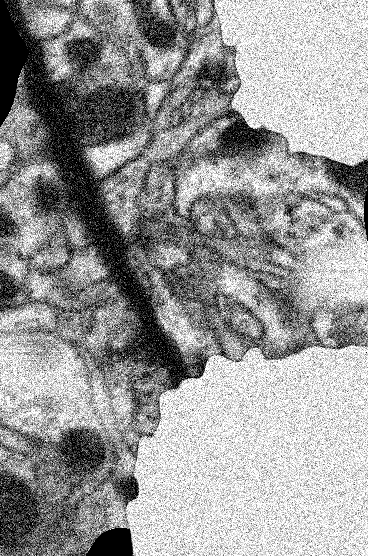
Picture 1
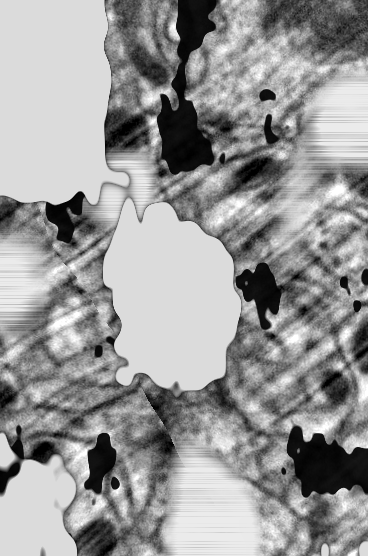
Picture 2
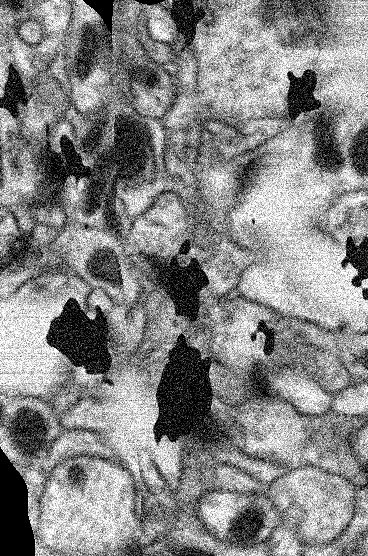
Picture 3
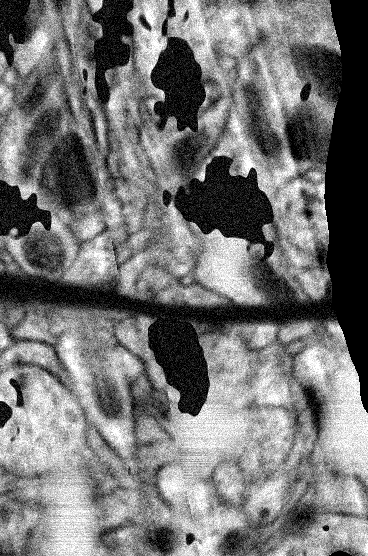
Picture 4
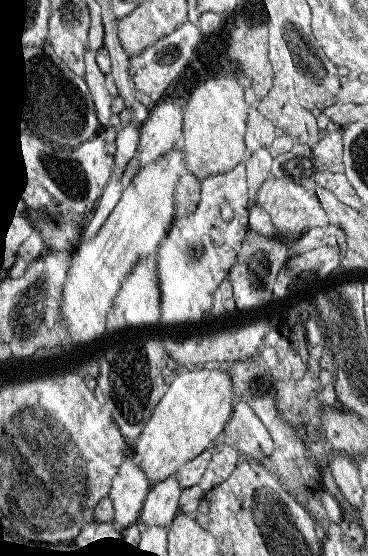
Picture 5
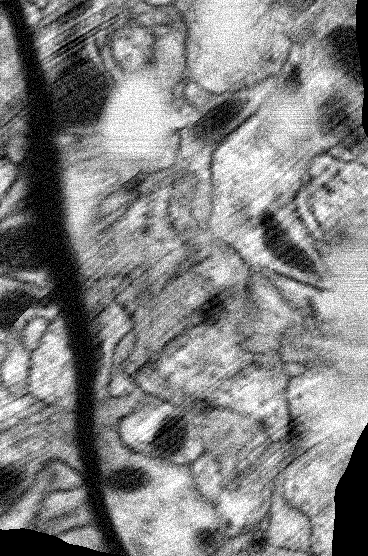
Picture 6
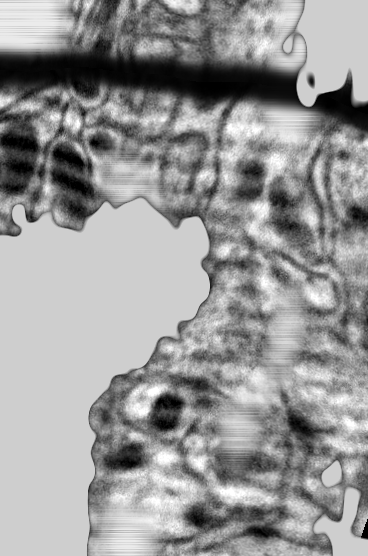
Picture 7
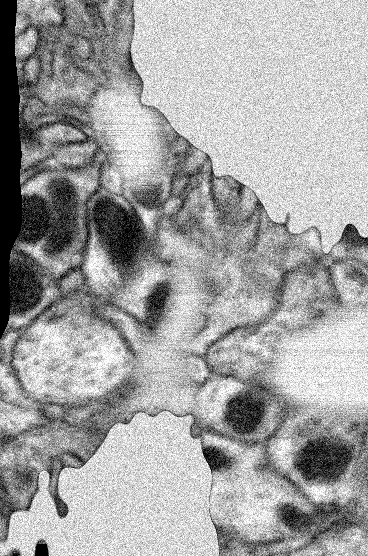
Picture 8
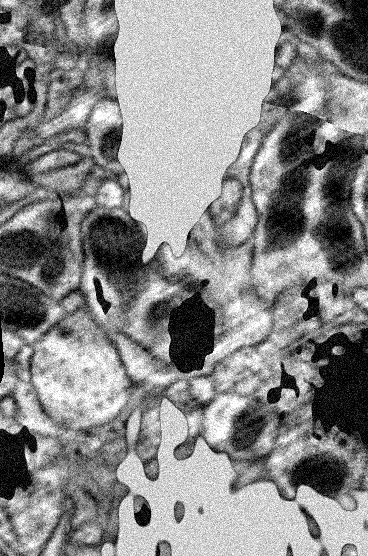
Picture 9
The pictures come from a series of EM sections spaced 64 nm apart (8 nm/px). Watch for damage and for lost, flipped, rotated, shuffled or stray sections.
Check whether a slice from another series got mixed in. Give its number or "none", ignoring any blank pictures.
5

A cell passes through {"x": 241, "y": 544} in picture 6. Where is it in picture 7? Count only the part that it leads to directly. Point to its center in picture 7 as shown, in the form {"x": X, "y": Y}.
{"x": 232, "y": 528}

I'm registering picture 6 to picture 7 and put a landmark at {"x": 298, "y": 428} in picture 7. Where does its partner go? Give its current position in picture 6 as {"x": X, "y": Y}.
{"x": 293, "y": 433}

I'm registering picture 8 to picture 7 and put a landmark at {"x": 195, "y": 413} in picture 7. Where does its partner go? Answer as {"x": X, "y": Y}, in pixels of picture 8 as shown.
{"x": 277, "y": 418}

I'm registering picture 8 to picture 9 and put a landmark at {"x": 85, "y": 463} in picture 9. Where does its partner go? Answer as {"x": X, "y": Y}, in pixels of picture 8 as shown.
{"x": 73, "y": 431}

